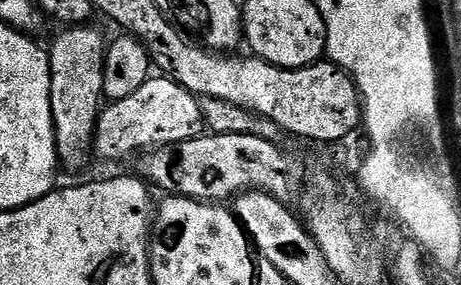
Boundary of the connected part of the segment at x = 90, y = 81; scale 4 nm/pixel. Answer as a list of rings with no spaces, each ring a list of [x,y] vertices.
[[[71,26],[49,44],[51,57],[51,105],[55,145],[62,171],[83,172],[95,152],[95,128],[105,104],[103,63],[108,41],[92,26]]]

